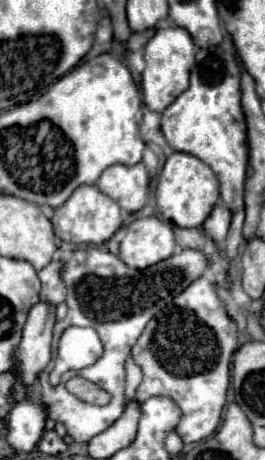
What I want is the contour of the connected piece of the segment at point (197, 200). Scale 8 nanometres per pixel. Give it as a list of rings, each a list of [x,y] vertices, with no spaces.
[[[172,153],[166,159],[156,187],[156,201],[162,217],[170,219],[178,227],[186,227],[186,229],[200,227],[210,215],[218,197],[220,197],[218,179],[210,171],[210,167],[202,163],[198,157],[190,153]]]

